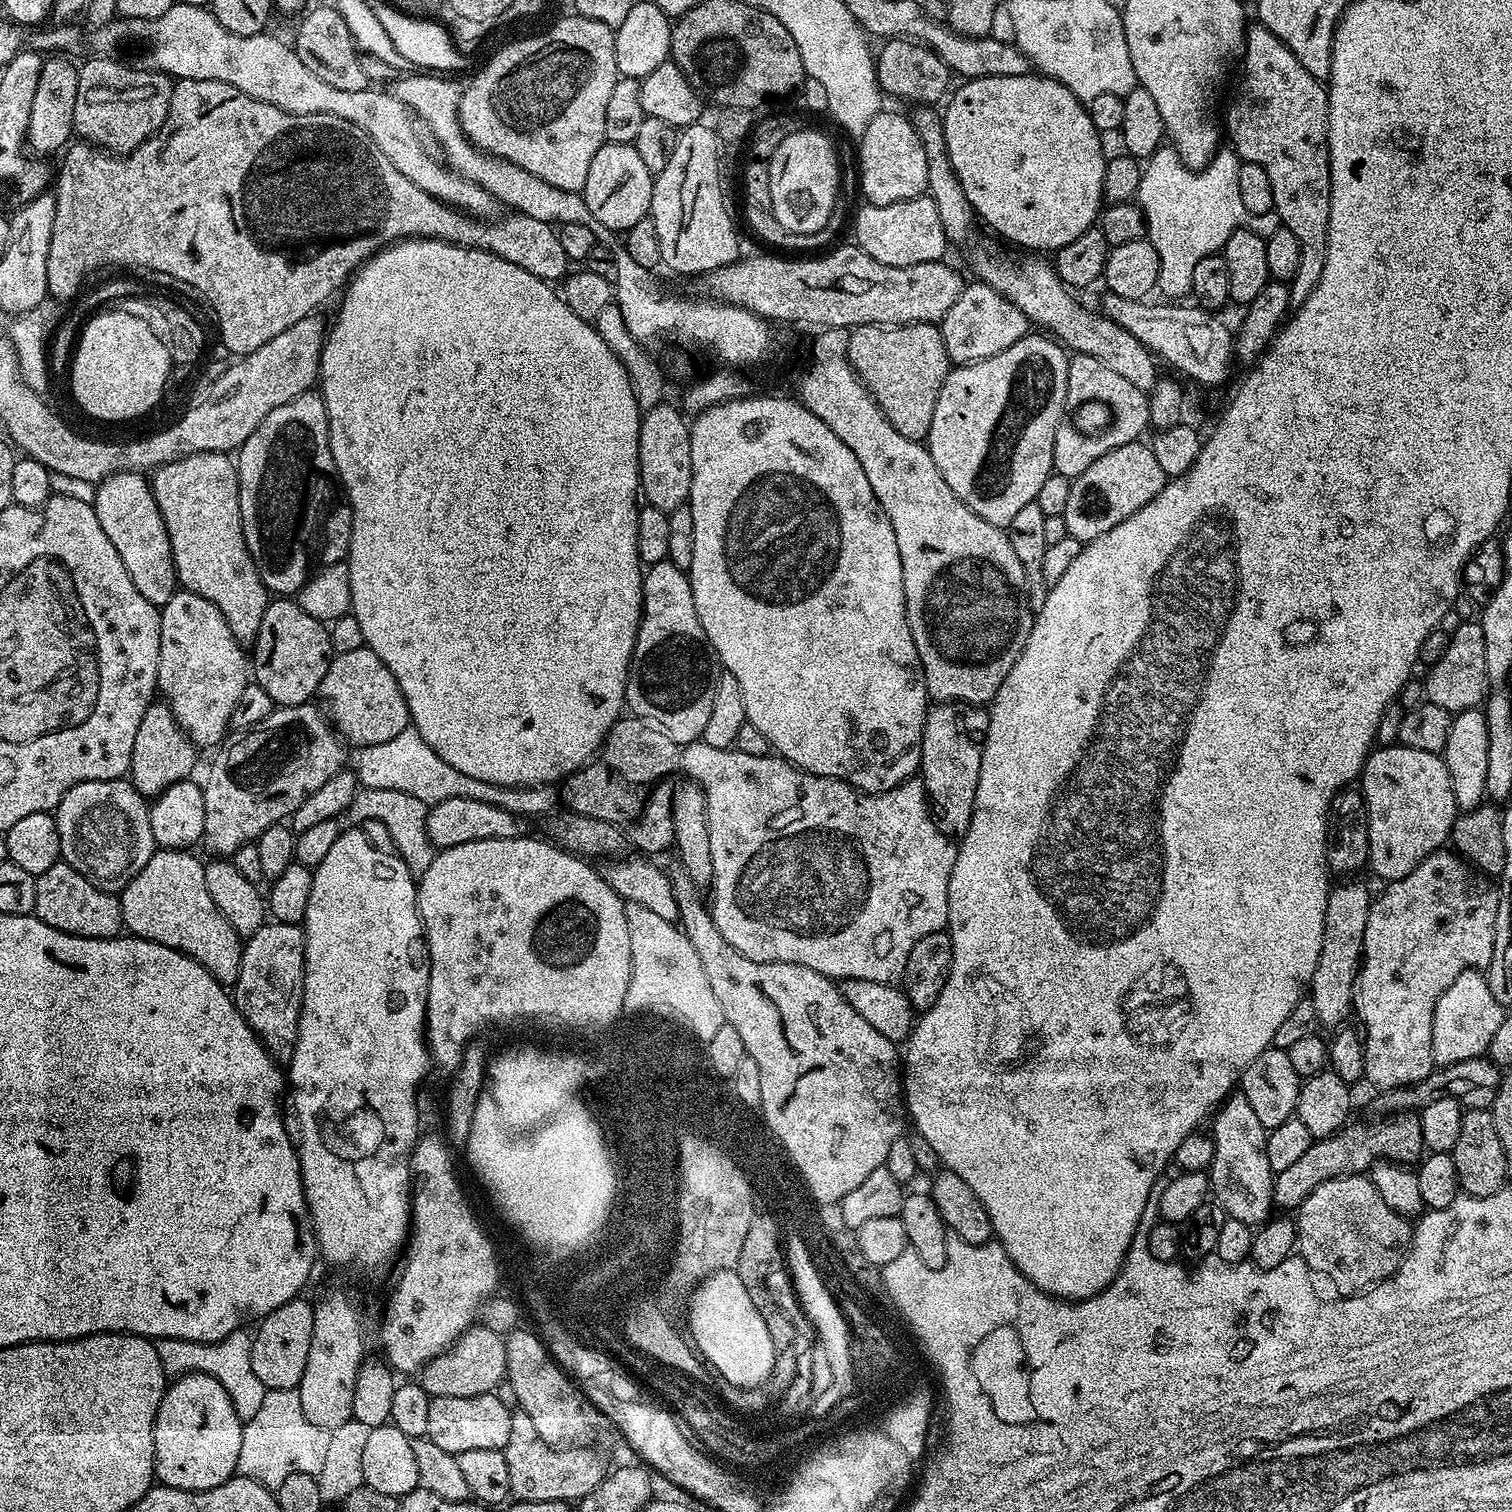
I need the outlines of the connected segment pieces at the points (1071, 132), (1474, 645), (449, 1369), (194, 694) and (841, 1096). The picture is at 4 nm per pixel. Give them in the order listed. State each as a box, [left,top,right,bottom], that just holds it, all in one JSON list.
[[943,74,1106,254],[1422,619,1490,713],[418,1326,508,1398],[156,590,249,749],[668,866,906,1204]]

